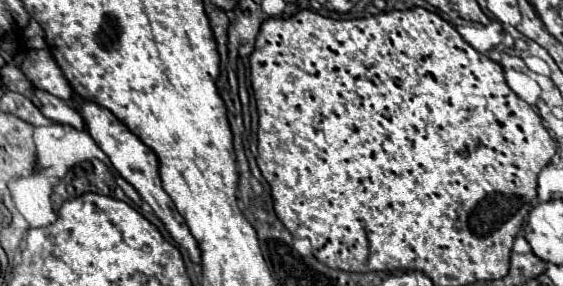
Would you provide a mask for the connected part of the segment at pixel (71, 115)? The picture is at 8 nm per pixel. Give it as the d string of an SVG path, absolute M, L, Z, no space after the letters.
M35 87L31 91L33 91L33 97L31 97L33 105L37 105L45 117L49 117L51 121L57 121L57 123L71 125L75 129L87 131L83 117L71 105L67 105L65 101L61 101L59 97L55 97L55 95L47 93L47 91L39 91Z

